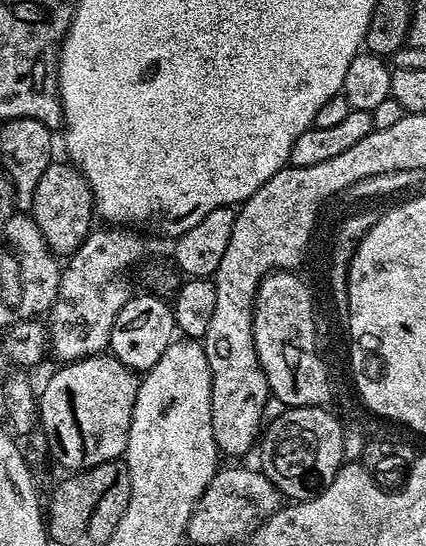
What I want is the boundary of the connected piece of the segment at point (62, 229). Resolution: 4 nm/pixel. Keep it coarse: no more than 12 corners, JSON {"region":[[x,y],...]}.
{"region":[[52,161],[29,215],[48,249],[70,257],[93,230],[79,168]]}

